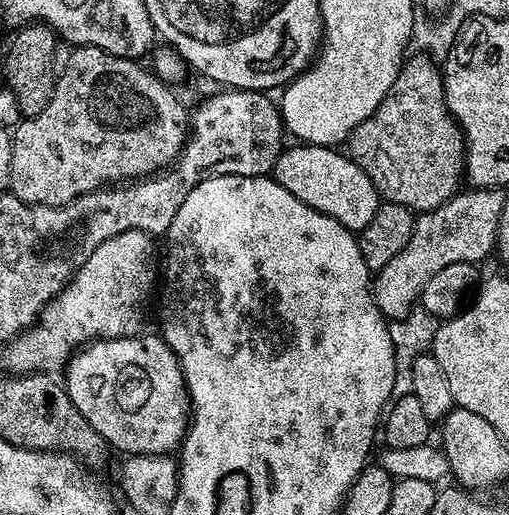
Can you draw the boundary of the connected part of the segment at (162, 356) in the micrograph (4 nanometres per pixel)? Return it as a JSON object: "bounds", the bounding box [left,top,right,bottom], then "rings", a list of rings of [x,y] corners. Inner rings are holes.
{"bounds":[63,335,191,456],"rings":[[[145,335],[89,341],[69,357],[63,369],[63,383],[79,414],[99,430],[110,449],[118,448],[129,456],[164,456],[176,453],[185,439],[185,429],[191,419],[189,392],[185,389],[181,363],[171,346],[160,335]]]}

